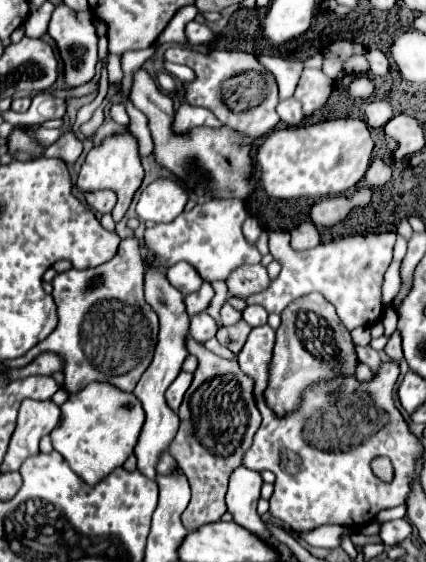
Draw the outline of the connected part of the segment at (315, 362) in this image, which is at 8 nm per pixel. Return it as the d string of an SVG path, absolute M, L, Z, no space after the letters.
M308 294L292 304L288 304L282 312L282 324L276 330L276 346L274 358L270 366L270 384L266 388L266 402L274 412L288 414L298 408L300 394L306 386L316 380L336 378L336 376L352 376L356 372L356 352L350 338L350 332L336 316L336 310L330 302L324 300L322 294Z

